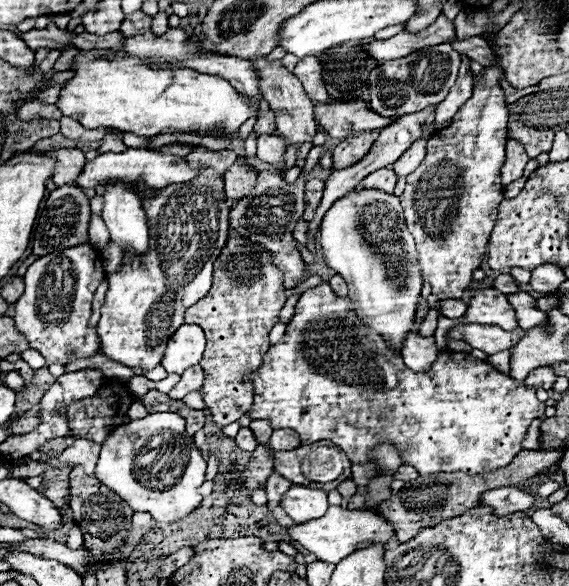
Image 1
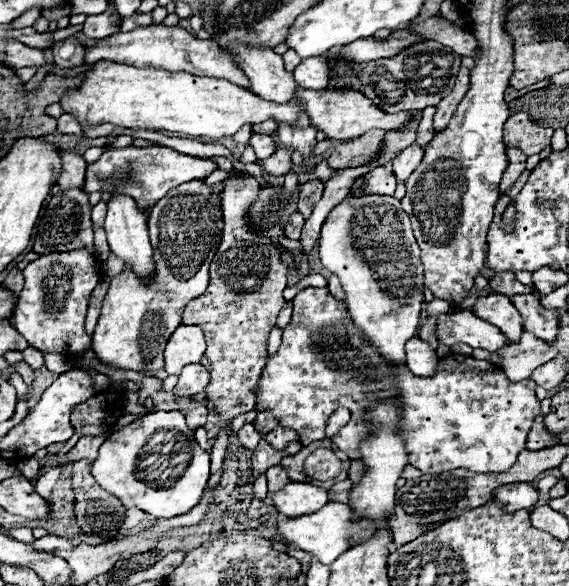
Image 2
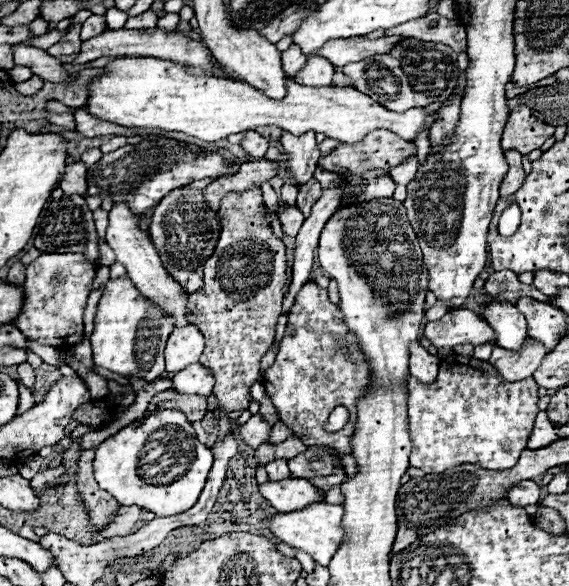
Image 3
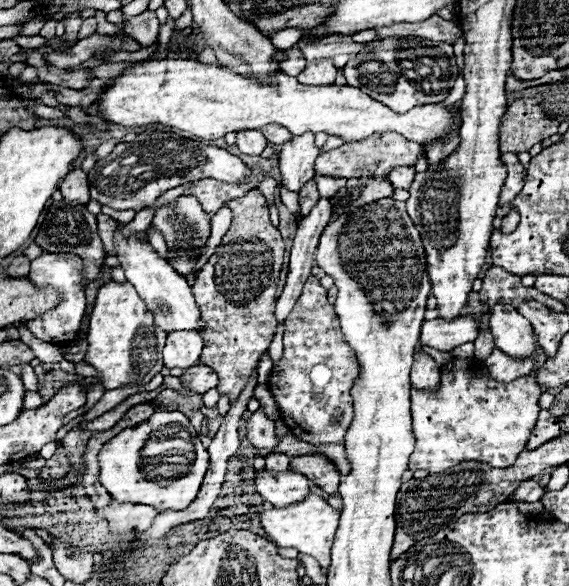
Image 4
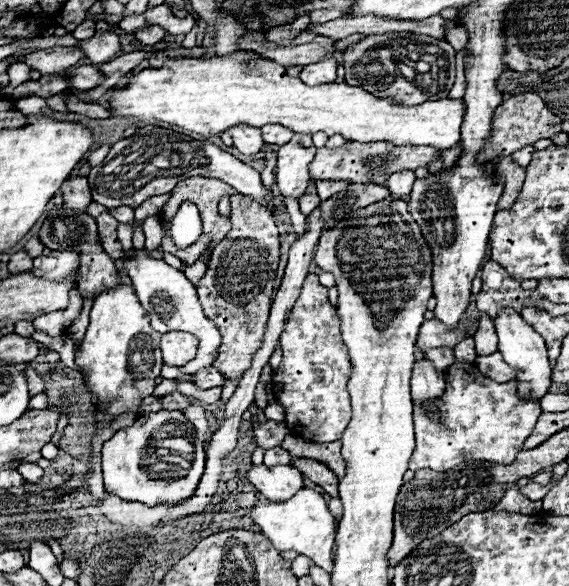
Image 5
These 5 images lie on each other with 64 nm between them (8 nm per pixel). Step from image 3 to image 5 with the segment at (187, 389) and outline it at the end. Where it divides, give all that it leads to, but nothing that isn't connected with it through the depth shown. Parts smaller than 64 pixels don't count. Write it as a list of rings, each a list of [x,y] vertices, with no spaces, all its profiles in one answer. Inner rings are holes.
[[[208,366],[208,368],[202,368],[200,372],[194,374],[194,384],[200,388],[200,390],[208,390],[208,388],[214,388],[214,386],[222,386],[224,384],[224,376]]]

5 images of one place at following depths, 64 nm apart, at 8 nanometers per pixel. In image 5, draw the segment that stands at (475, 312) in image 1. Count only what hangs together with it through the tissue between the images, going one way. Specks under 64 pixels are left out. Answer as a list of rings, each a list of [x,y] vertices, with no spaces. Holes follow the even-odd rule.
[[[502,308],[500,314],[494,318],[494,328],[498,334],[498,350],[502,352],[504,360],[518,368],[520,374],[516,376],[518,380],[518,390],[524,398],[528,398],[530,394],[540,400],[544,394],[548,394],[550,388],[550,362],[548,362],[548,352],[544,348],[544,340],[540,334],[534,332],[534,328],[530,324],[526,324],[526,320],[518,314],[512,312],[512,308]]]

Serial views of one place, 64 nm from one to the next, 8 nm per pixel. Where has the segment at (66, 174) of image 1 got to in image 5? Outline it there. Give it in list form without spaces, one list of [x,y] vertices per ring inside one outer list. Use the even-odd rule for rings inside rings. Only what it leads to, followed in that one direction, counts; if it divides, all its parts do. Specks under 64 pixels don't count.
[[[74,176],[68,178],[62,188],[60,188],[62,196],[64,196],[64,204],[68,208],[76,208],[76,210],[86,210],[86,206],[92,202],[90,196],[90,186],[86,176]]]

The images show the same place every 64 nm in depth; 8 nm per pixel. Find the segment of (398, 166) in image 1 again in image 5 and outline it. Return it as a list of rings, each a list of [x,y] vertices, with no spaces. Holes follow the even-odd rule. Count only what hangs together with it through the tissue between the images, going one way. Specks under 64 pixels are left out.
[[[402,170],[402,172],[394,172],[388,178],[386,186],[390,188],[392,196],[404,196],[404,194],[410,194],[414,180],[416,180],[416,176],[412,170]]]

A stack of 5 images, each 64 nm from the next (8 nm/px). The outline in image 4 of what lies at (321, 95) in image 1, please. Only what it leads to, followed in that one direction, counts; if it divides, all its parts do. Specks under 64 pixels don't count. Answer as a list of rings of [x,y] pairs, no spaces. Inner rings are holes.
[[[320,60],[320,62],[312,62],[306,64],[304,72],[300,72],[296,78],[302,84],[308,86],[324,86],[324,84],[334,84],[334,76],[336,76],[336,68],[332,64],[332,60]]]

